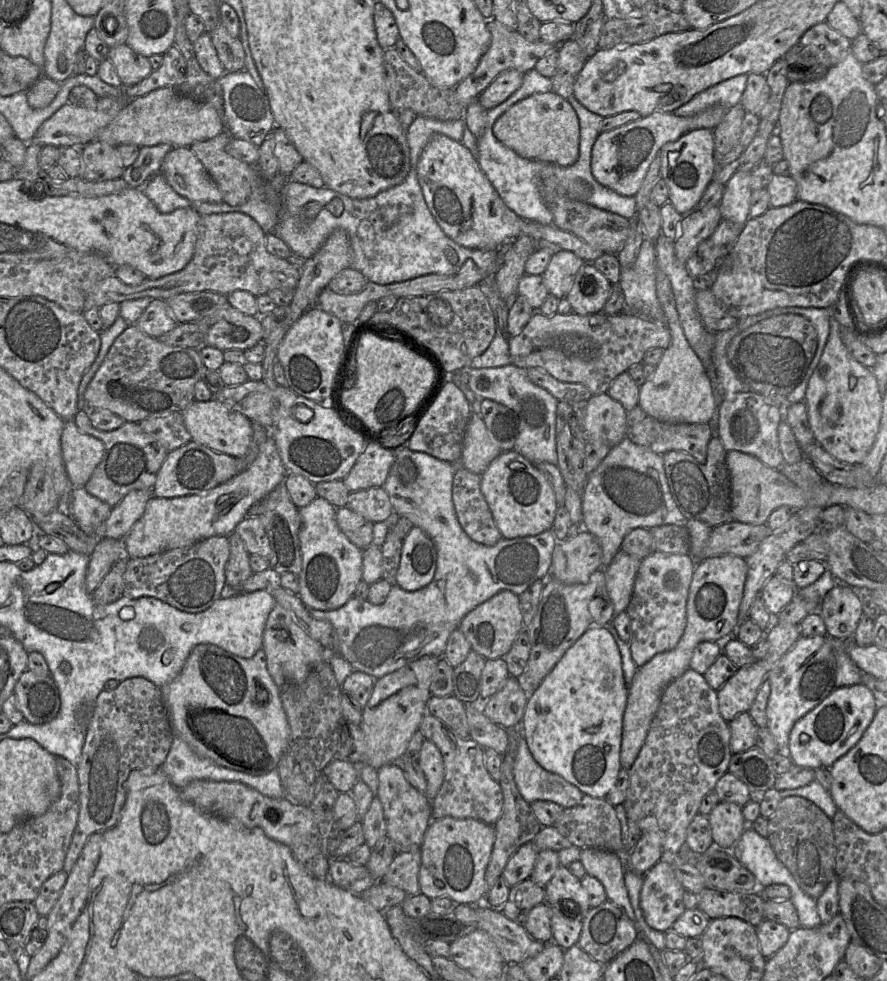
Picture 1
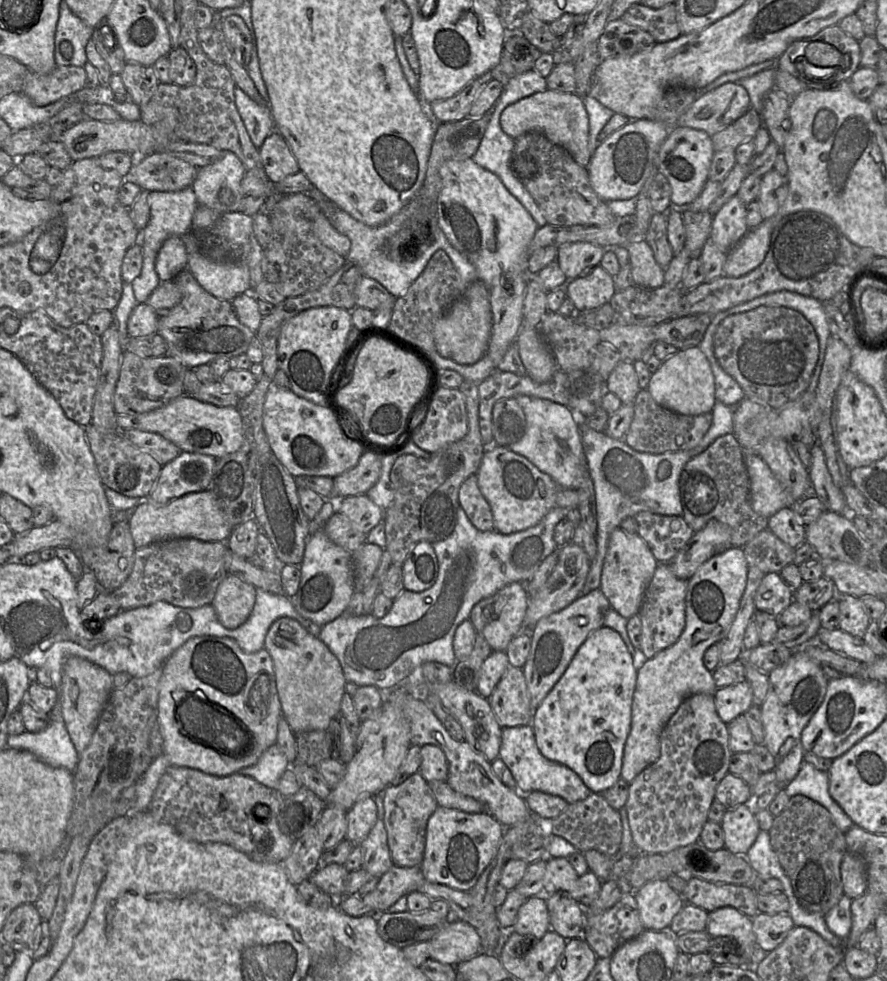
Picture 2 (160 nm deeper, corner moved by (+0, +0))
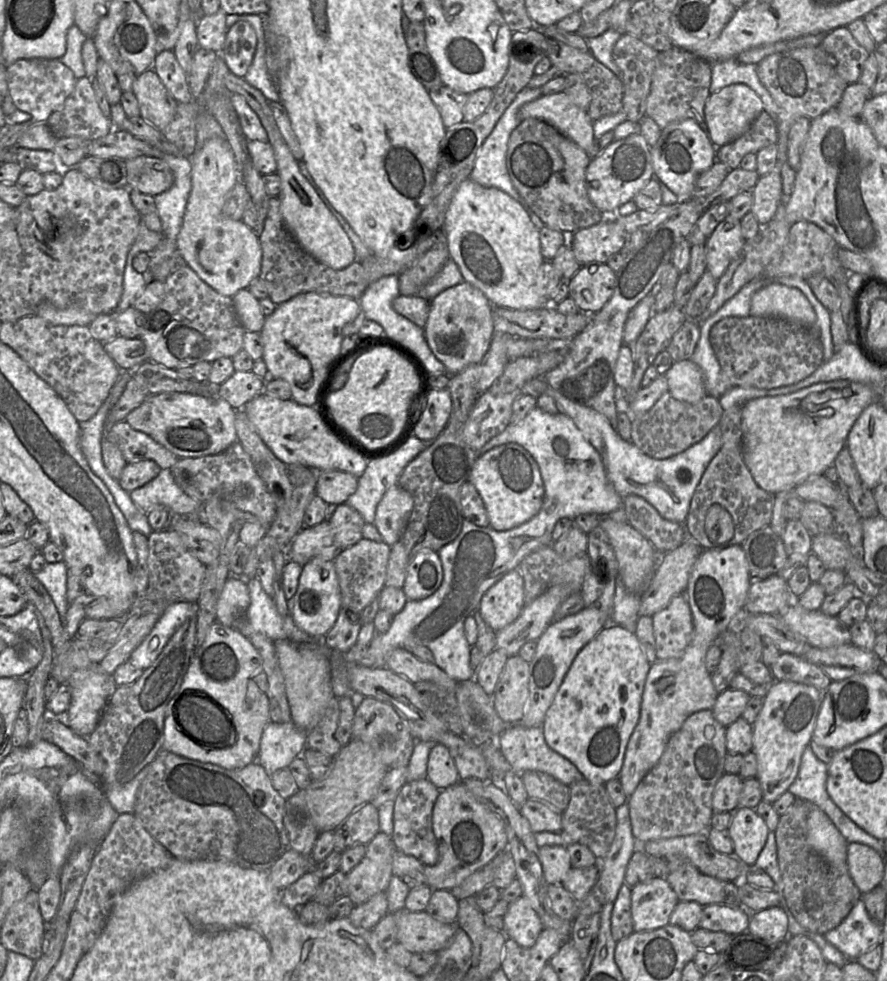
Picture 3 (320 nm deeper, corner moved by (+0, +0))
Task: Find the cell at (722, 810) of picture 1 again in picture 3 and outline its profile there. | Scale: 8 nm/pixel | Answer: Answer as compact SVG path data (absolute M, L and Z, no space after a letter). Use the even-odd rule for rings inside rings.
M739 807L727 829L733 841L733 853L745 864L755 864L770 831L765 820L754 808Z

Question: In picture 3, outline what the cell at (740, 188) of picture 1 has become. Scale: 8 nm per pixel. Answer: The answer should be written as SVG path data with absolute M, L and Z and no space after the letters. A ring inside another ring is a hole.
M729 214L717 225L706 241L707 271L718 280L745 242L741 233L741 220Z

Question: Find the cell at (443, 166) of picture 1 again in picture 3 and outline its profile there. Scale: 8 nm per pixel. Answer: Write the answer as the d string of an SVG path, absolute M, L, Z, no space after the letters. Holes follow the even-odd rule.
M471 178L464 180L451 199L444 227L450 258L459 267L464 281L481 290L494 307L529 310L551 305L545 296L542 270L545 259L541 254L540 230L533 224L523 206L507 193L497 188L481 186Z

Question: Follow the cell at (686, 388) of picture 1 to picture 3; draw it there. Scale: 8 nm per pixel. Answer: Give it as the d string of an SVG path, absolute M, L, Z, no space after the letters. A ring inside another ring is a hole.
M691 359L674 362L664 375L668 392L679 401L697 403L707 395L703 373Z

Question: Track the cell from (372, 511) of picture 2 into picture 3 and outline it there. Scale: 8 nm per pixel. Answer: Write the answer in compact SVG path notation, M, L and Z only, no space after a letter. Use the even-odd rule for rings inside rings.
M348 504L337 505L329 519L336 545L344 550L363 538L362 530L366 522L361 514Z

